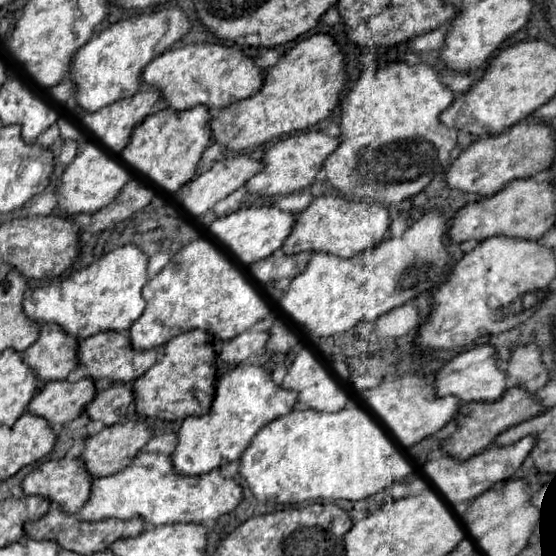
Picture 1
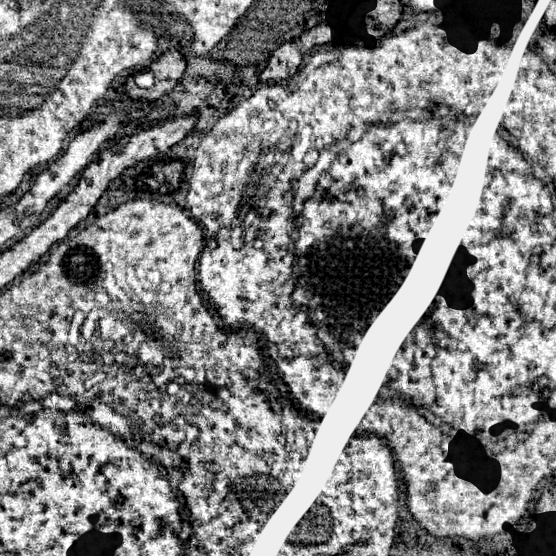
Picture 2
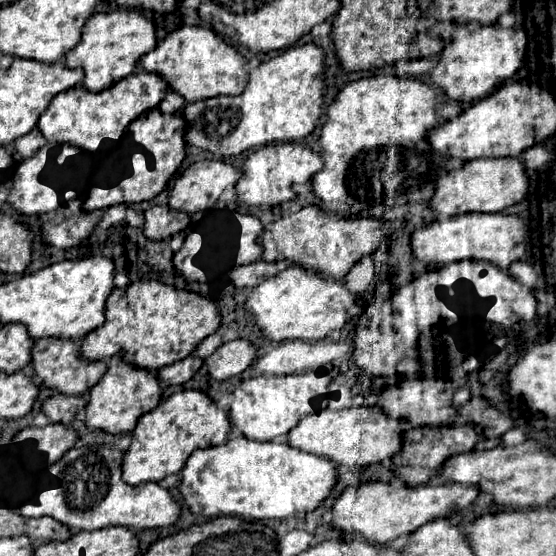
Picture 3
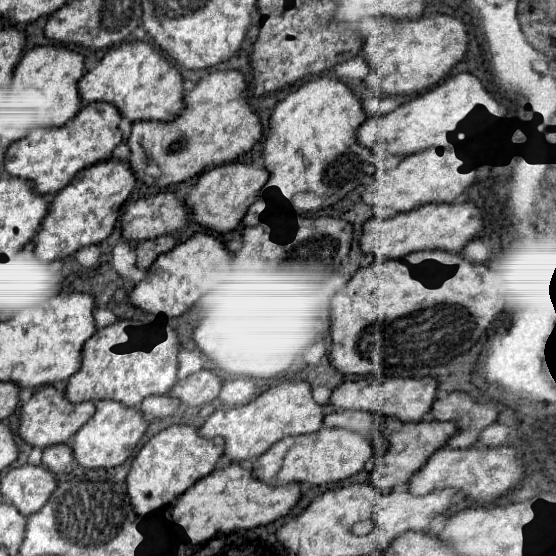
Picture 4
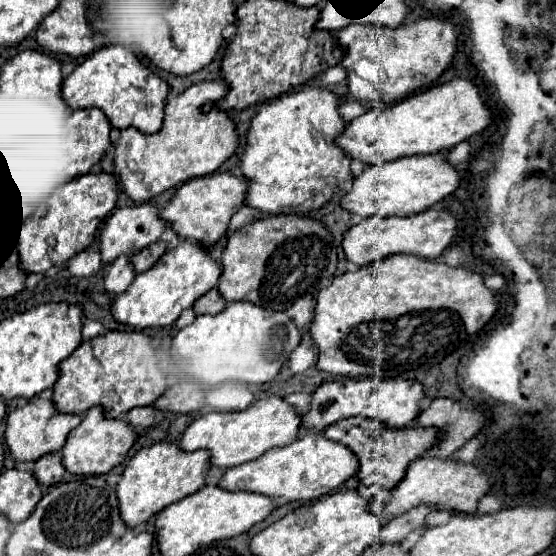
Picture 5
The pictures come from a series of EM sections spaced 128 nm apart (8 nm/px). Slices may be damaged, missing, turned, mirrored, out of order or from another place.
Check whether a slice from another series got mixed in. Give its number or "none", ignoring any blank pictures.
2

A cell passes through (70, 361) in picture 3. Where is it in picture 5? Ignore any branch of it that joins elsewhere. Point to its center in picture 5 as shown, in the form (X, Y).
(31, 432)

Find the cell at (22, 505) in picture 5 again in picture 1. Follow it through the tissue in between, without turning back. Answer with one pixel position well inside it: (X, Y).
(105, 454)

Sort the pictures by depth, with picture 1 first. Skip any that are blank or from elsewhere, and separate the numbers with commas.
1, 3, 4, 5

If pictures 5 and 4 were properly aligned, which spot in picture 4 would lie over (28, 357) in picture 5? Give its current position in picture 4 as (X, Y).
(28, 357)

